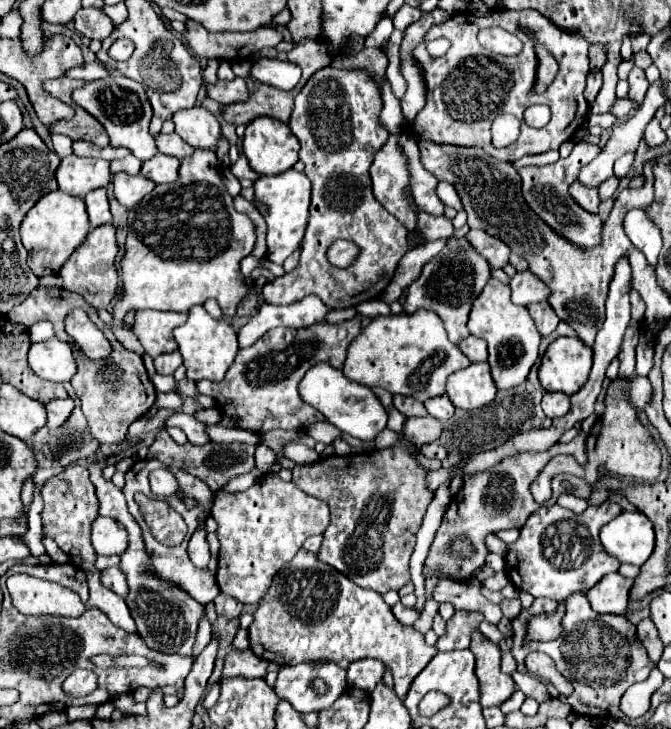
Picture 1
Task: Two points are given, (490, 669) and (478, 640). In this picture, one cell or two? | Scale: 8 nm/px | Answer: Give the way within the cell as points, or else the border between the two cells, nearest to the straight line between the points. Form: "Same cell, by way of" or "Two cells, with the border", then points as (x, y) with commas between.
Same cell, by way of (482, 655)

